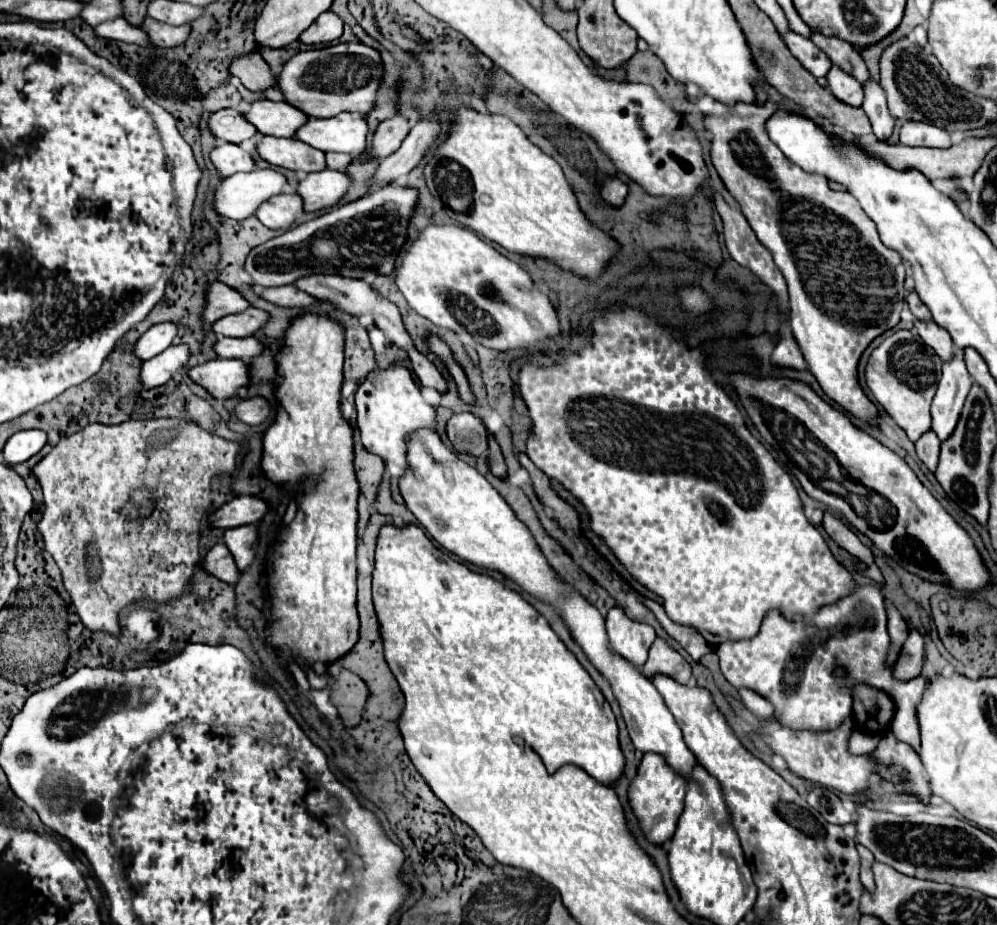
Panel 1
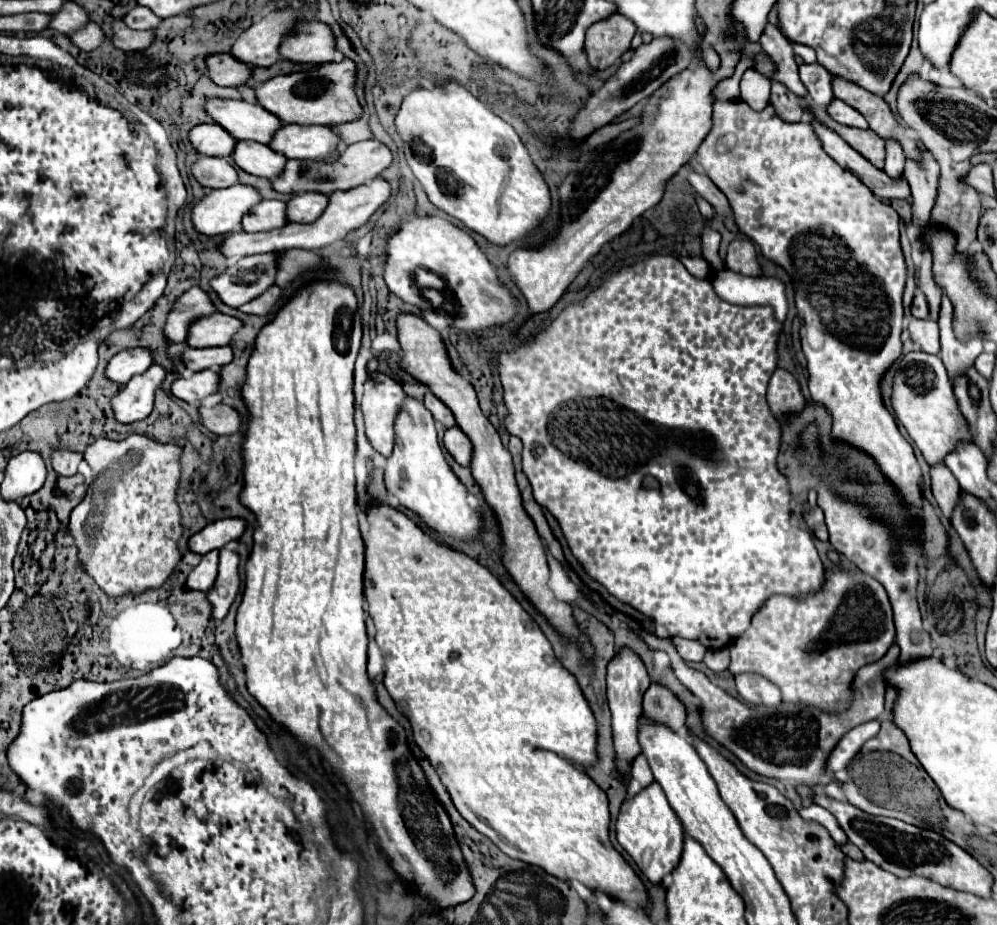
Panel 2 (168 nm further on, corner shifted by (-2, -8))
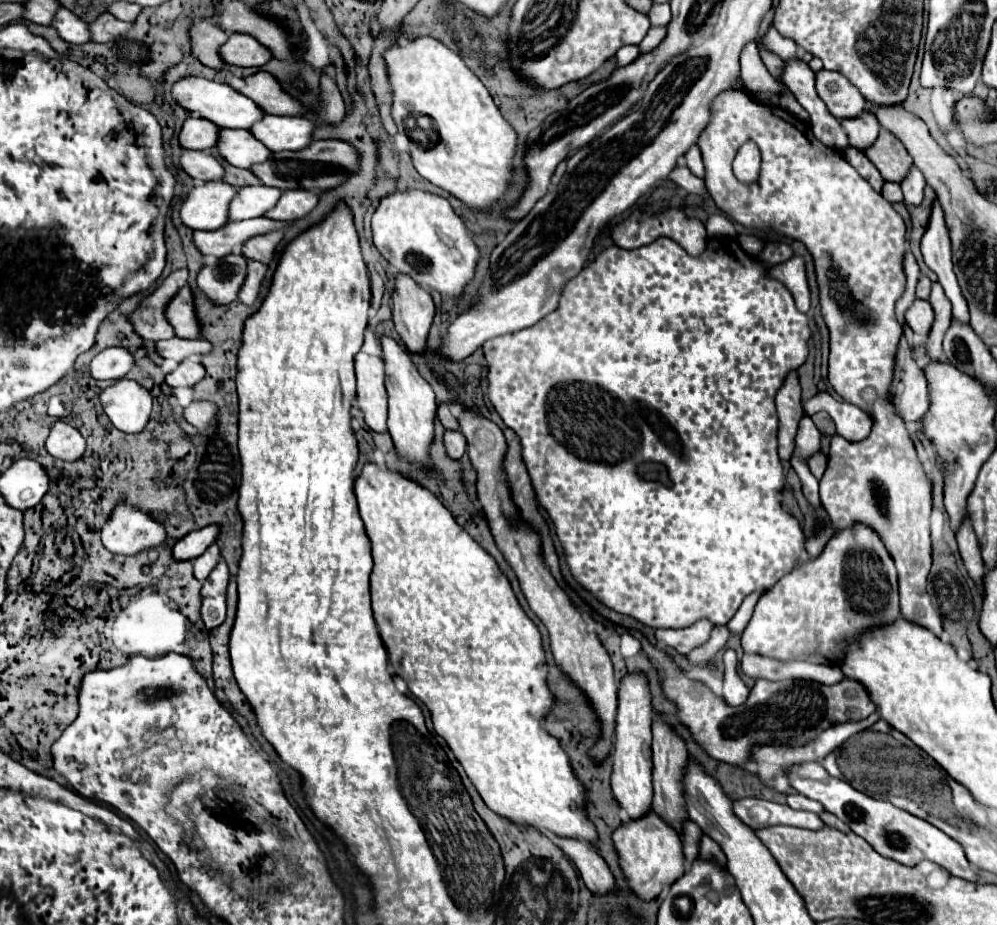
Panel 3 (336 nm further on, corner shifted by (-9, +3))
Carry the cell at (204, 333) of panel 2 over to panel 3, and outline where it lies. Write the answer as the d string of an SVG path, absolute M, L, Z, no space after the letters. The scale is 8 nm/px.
M188 286L180 288L170 302L166 304L164 316L168 320L168 324L174 328L174 336L178 338L196 338L200 332L200 324L196 320L194 314L194 306L192 306L192 292Z

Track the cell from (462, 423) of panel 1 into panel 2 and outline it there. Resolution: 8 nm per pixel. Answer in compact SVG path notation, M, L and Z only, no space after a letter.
M449 427L443 435L443 445L445 449L453 455L453 459L463 465L463 467L469 467L471 465L471 457L473 457L473 445L471 445L471 439L457 427Z

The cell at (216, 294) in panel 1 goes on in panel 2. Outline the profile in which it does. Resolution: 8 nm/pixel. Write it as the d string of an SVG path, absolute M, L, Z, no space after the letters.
M191 287L187 293L183 293L177 299L175 307L171 309L171 315L167 317L167 325L165 325L167 339L171 339L171 343L185 341L191 323L195 323L195 319L213 313L217 313L217 307L213 305L209 293L205 293L201 287Z

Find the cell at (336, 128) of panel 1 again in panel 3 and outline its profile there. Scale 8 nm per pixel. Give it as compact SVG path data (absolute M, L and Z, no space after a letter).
M264 116L250 128L252 136L270 148L270 152L306 148L312 140L312 130L314 124L302 116Z

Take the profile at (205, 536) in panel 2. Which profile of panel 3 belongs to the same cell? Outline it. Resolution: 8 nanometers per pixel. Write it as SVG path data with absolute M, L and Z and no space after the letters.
M206 526L202 530L194 530L194 532L186 534L182 540L178 540L174 544L172 558L176 562L198 558L210 546L210 542L214 542L214 536L218 536L218 528L214 528L214 526Z

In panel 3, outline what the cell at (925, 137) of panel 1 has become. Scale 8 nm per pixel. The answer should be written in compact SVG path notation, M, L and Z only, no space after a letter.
M934 202L930 224L926 228L926 234L922 238L922 256L930 270L938 274L938 282L944 288L946 296L952 302L952 316L956 320L968 322L968 306L964 296L960 294L960 286L956 282L956 276L952 272L952 254L950 254L950 238L946 234L946 224L942 216L942 208L938 202Z

